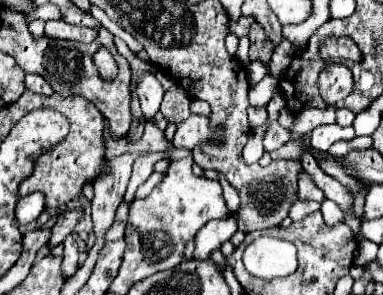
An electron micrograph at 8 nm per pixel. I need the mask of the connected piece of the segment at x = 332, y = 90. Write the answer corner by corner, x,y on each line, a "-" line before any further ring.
329,64
319,76
319,90
325,104
335,104
353,90
351,70
343,64

